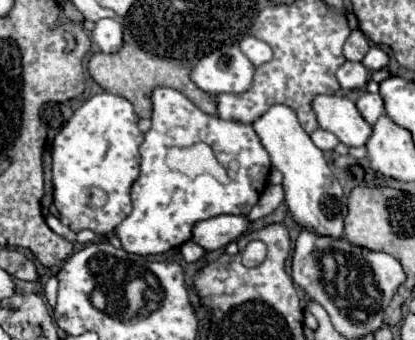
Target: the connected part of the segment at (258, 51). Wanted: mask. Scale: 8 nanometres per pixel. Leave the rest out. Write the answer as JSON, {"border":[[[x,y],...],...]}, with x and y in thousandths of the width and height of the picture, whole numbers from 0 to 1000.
{"border":[[[595,106],[576,124],[576,141],[586,147],[586,159],[605,176],[610,194],[629,194],[639,182],[648,182],[658,171],[658,147],[648,141],[648,129],[610,112],[610,106]]]}

